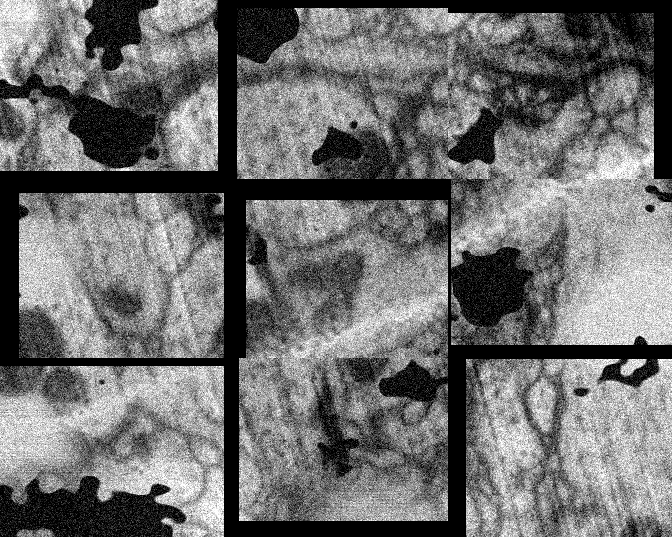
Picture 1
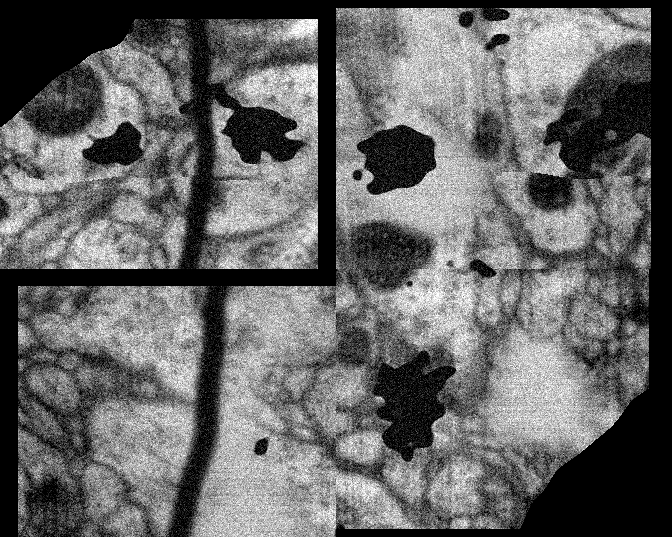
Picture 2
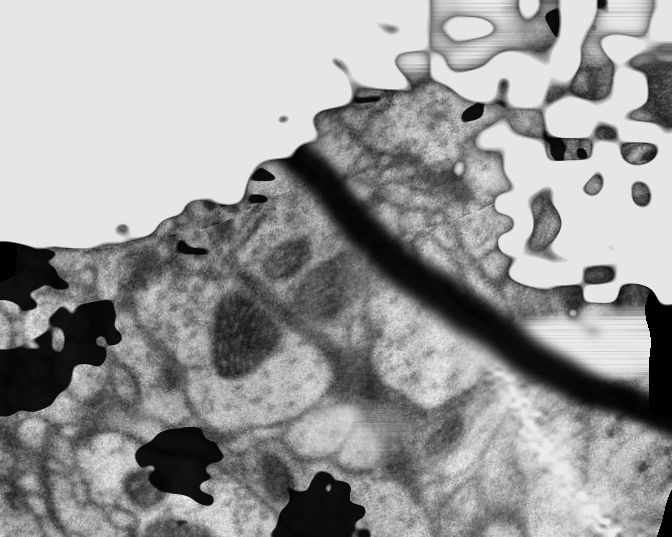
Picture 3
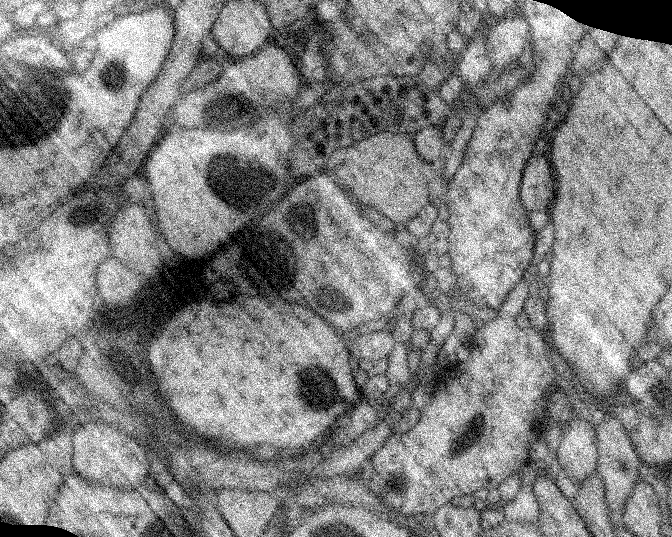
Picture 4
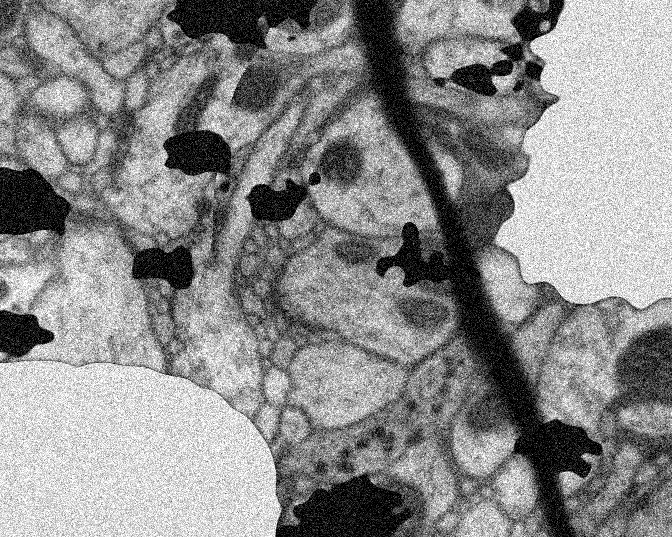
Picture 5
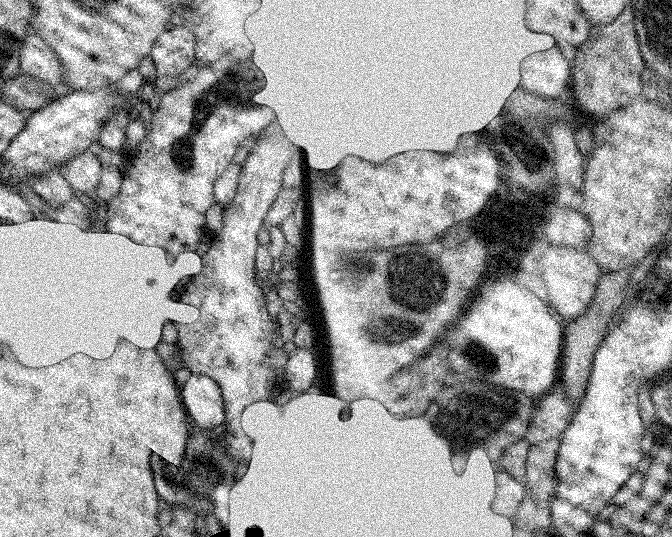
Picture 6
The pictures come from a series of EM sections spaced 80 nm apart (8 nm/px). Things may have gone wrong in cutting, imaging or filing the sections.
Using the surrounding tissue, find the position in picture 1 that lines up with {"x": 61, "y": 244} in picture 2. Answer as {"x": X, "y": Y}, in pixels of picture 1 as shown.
{"x": 479, "y": 82}

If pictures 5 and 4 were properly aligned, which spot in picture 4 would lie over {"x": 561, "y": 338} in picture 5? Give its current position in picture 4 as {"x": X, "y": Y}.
{"x": 90, "y": 161}

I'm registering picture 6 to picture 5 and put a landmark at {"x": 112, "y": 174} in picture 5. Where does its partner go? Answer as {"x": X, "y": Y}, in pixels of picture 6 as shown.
{"x": 111, "y": 201}

